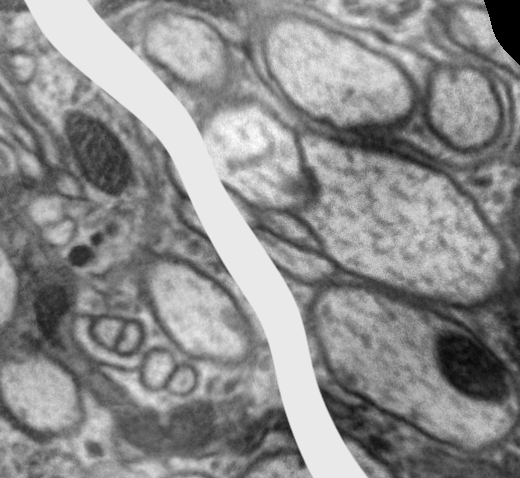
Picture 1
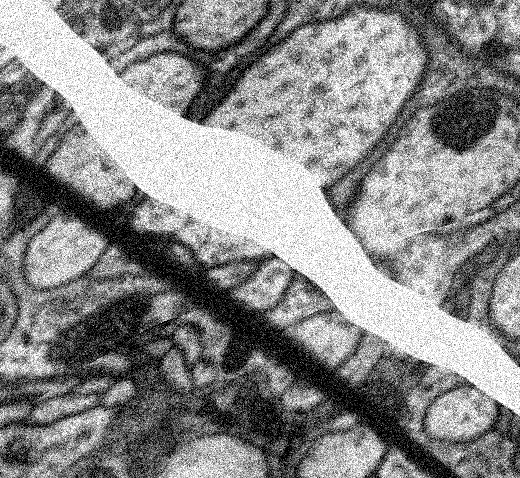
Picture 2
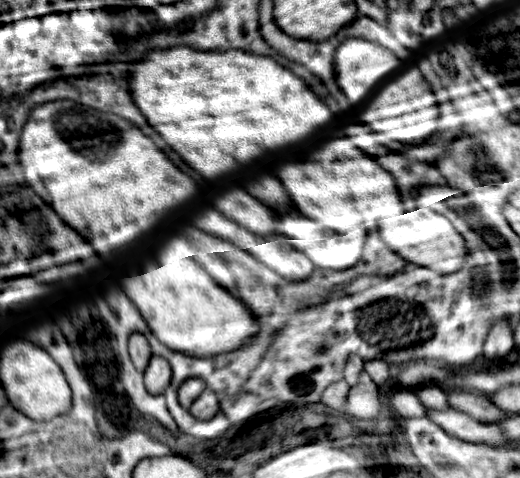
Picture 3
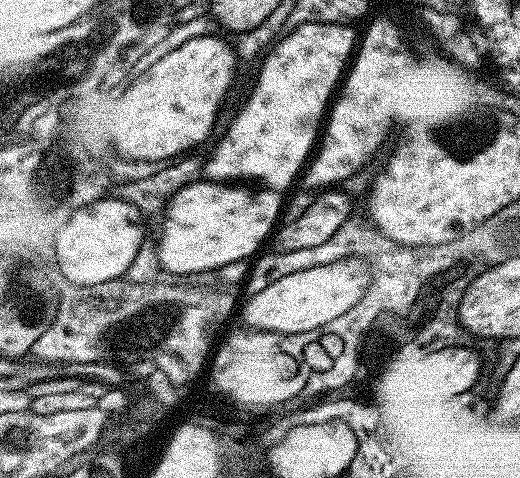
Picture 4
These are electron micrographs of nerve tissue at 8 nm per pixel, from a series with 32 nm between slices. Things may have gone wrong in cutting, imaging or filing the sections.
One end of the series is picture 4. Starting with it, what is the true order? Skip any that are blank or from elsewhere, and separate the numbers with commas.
4, 2, 3, 1

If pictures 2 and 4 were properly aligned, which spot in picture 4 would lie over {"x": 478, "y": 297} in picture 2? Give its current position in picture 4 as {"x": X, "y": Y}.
{"x": 445, "y": 303}

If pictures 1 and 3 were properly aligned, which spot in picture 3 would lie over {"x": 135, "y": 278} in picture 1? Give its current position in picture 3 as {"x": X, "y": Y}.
{"x": 251, "y": 357}

